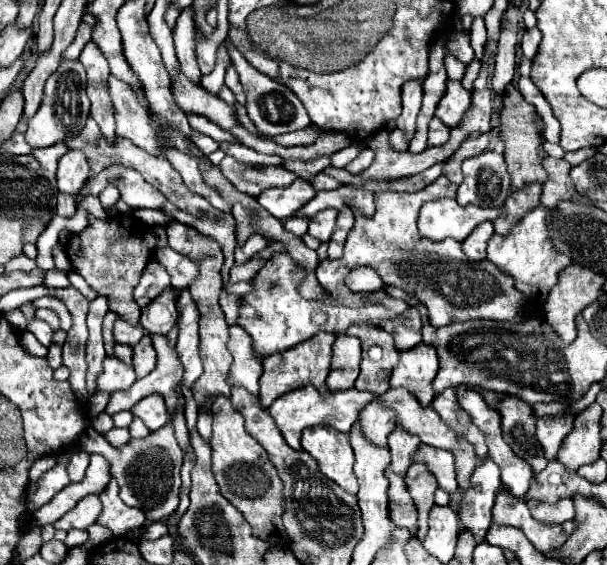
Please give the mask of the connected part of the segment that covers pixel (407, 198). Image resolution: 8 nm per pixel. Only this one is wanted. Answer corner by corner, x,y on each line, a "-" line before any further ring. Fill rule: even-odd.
440,175
434,183
430,183
428,187
424,187
418,193
392,193
392,191
376,193
376,197
374,197
374,201
376,201
376,215
370,217
370,219
362,217
358,209
352,209
354,215
356,215
356,225
354,225
354,229
348,235
348,241
346,241
346,247
344,247
344,257
338,259
338,261
326,259
326,261
322,261
318,265
316,275
319,283
332,297
336,297
336,299
346,297
348,293
352,293
344,285
346,275
354,267
368,265
368,267
372,267
384,279
386,285
400,287
404,291
414,293
414,297
428,307
430,323
434,327
442,327
442,325
446,325
450,321
468,321
468,319
492,319
492,321
514,321
514,323
524,321
526,319
526,313
524,311
528,307
528,301
514,287
514,279
510,275
506,275
502,269
498,269
488,259
484,259
480,263
466,259
460,243
454,241
454,239
446,239
446,241
436,243
436,241
428,241
426,237
422,237
418,233
416,221
418,221
420,207
426,201
434,201
434,199
442,199
442,197
450,197
452,199
452,197
456,197
456,191
458,191
458,187
454,183
450,183
444,175

